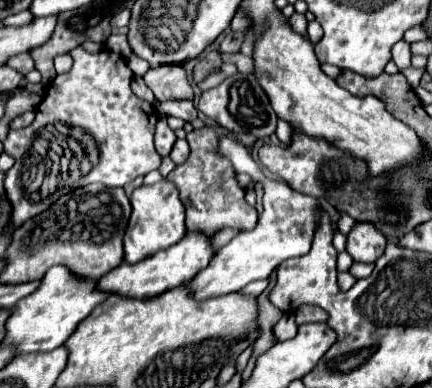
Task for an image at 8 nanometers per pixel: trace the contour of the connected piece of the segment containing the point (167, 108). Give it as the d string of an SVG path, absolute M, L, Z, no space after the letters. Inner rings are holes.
M174 100L174 102L162 102L158 106L158 112L164 116L176 116L182 118L184 122L192 122L198 116L198 110L194 108L194 104L190 100Z

